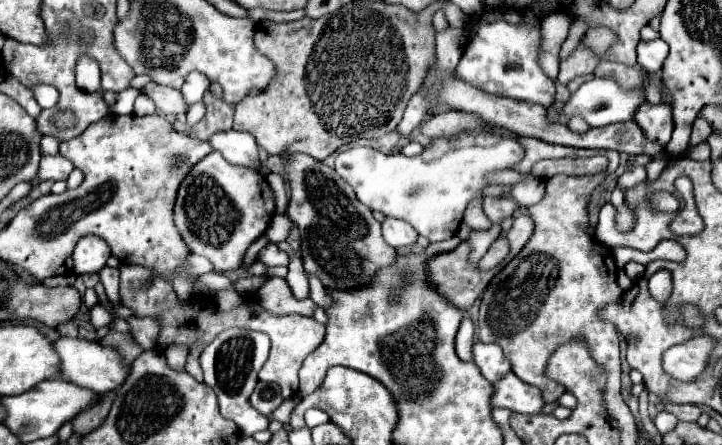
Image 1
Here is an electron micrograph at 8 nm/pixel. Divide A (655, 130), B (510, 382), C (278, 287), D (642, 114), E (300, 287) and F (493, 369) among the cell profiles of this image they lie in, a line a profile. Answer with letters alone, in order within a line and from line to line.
A D
B
C
E
F

